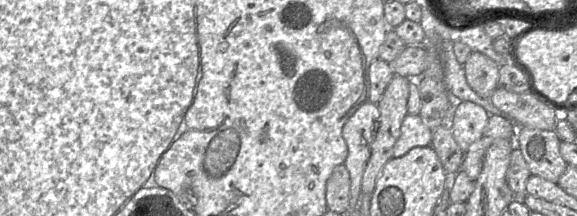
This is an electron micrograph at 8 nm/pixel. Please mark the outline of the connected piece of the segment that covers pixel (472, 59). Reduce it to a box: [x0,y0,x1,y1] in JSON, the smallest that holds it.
[463,51,499,99]

